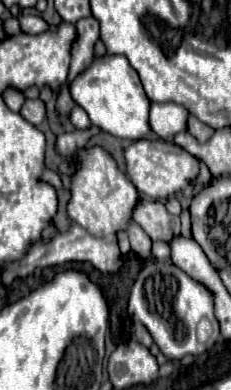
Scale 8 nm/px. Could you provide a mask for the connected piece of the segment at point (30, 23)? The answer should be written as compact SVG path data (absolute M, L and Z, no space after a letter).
M19 16L19 24L25 34L37 34L47 30L47 24L41 16Z

